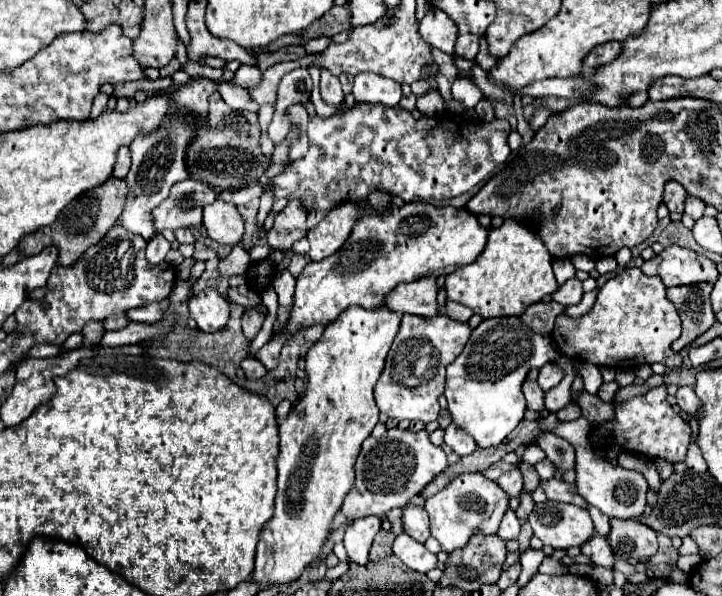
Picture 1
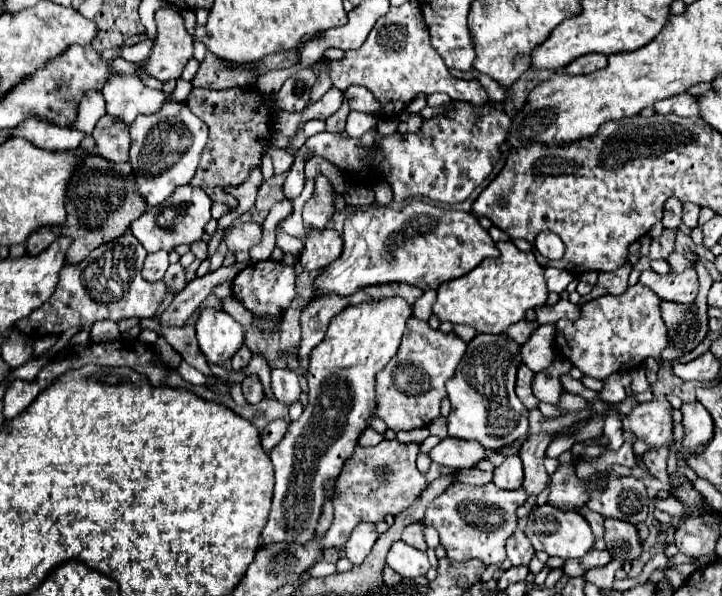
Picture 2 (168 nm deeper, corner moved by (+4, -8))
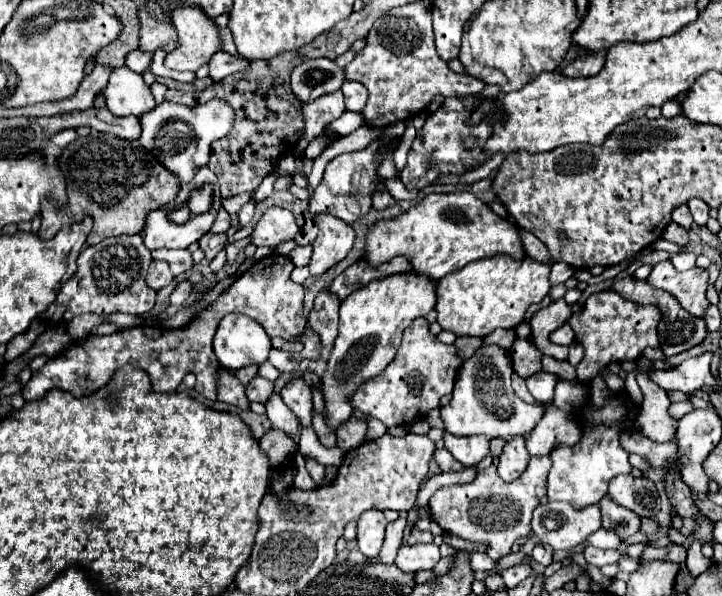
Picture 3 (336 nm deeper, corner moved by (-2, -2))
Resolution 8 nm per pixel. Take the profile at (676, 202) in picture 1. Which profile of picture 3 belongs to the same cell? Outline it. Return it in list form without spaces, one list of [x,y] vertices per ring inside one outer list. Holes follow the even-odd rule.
[[[683,204],[683,206],[677,206],[675,210],[673,210],[673,222],[677,222],[677,224],[681,224],[683,228],[691,228],[691,224],[693,224],[693,218],[691,218],[691,212],[689,212],[689,208]]]

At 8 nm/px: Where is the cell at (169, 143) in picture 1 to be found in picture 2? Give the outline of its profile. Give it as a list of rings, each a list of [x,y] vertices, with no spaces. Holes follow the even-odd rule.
[[[165,102],[163,108],[149,116],[137,116],[131,124],[131,166],[137,190],[149,208],[163,206],[177,186],[189,184],[199,154],[207,144],[207,124],[197,118],[185,102]]]

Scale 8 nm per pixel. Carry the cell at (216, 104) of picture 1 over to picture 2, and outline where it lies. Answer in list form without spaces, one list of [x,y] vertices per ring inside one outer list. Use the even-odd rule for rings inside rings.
[[[193,88],[187,106],[209,126],[209,142],[201,152],[199,168],[191,180],[193,186],[203,188],[213,202],[237,206],[237,200],[231,196],[231,190],[239,186],[251,172],[251,168],[261,166],[261,156],[271,144],[271,112],[263,110],[263,104],[269,98],[257,90],[247,88],[229,88],[229,90],[203,90]]]

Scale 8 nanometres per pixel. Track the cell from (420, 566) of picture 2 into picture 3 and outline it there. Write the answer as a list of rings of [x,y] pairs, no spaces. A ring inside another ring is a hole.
[[[415,544],[403,546],[395,558],[395,564],[403,572],[419,572],[431,570],[439,562],[439,546],[435,544]]]

